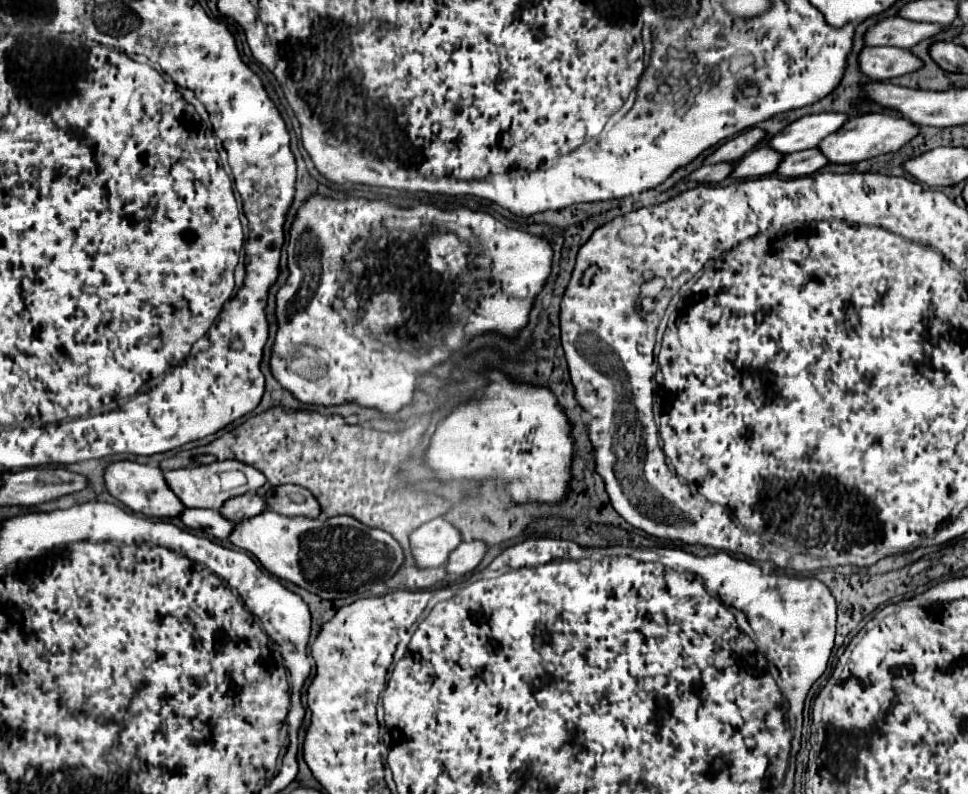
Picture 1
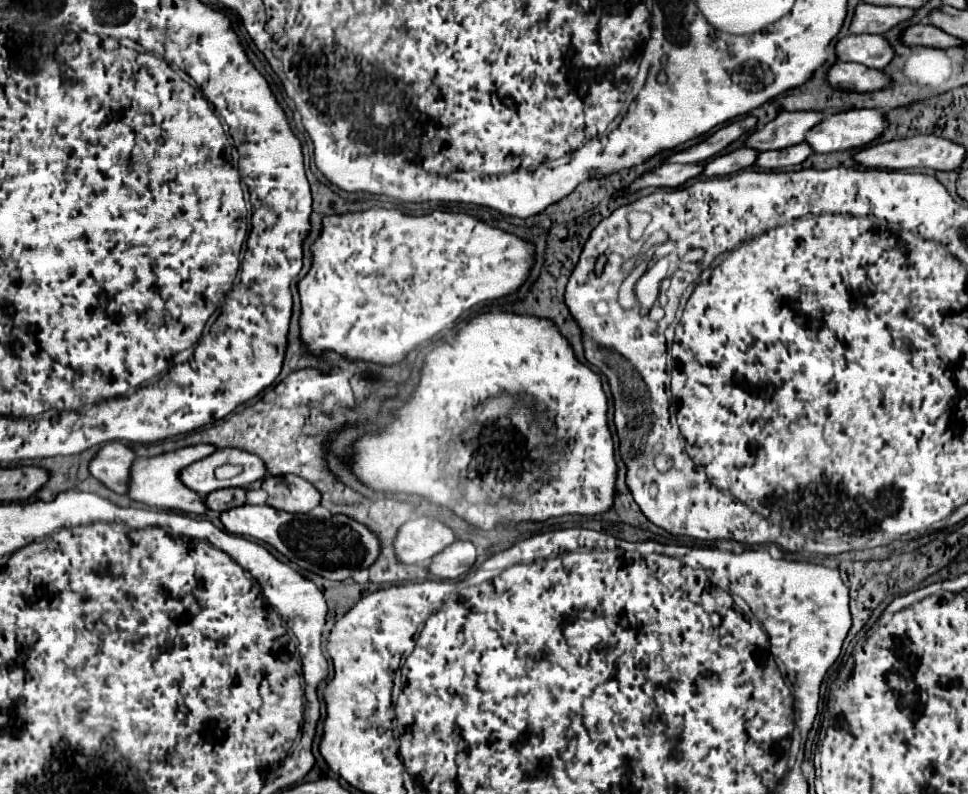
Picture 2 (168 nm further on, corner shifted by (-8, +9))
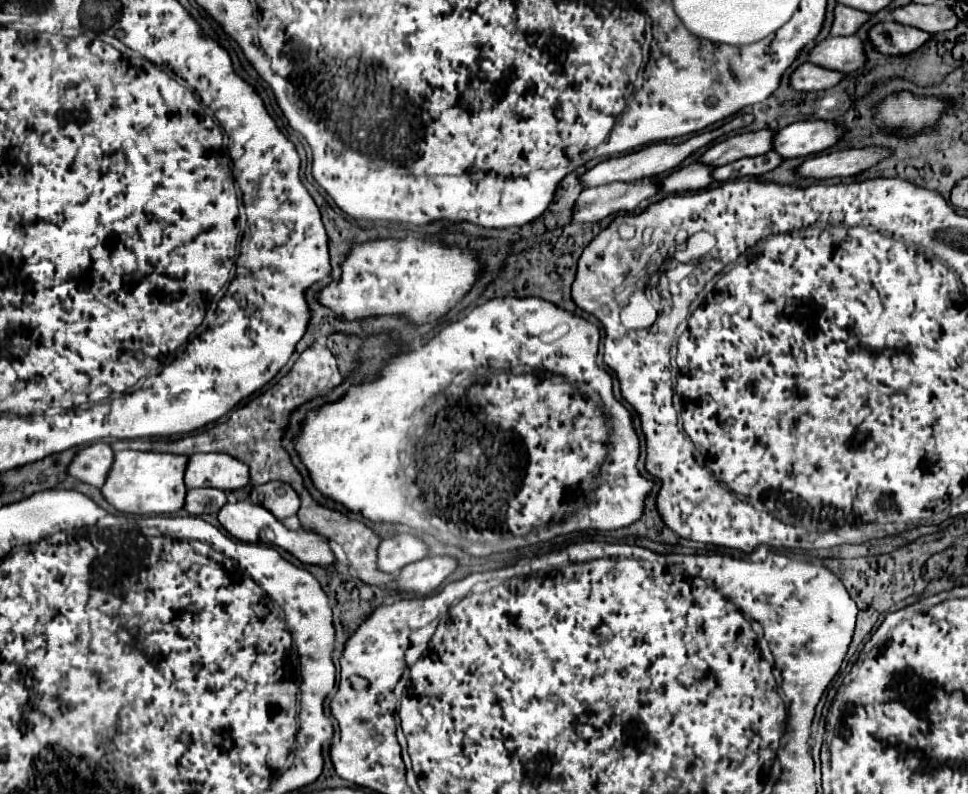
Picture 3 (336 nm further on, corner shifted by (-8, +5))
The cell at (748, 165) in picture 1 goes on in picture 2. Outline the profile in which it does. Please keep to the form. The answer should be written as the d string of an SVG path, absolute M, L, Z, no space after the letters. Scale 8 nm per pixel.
M739 148L733 150L725 156L717 156L713 158L707 166L705 166L705 174L701 174L703 178L713 178L713 176L729 176L735 174L743 168L751 168L757 162L759 152L753 148Z

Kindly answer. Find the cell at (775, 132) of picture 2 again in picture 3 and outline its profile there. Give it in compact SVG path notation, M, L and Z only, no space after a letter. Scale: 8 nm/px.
M757 130L757 132L743 132L737 136L731 136L715 146L711 146L699 162L705 166L725 166L739 158L747 156L759 156L771 150L769 142L773 140L773 130Z

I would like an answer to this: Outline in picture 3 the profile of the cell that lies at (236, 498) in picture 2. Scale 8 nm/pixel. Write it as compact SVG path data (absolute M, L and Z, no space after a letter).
M197 488L197 490L187 490L183 510L187 514L193 514L193 516L217 514L225 502L227 502L227 496L223 490Z

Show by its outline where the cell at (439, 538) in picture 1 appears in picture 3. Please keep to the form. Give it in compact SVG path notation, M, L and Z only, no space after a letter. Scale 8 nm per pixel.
M399 534L393 538L385 538L377 548L377 568L387 574L397 574L403 566L417 562L419 558L427 556L427 546L411 536Z

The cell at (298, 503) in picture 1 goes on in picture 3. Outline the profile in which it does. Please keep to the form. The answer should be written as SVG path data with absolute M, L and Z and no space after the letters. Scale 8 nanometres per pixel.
M267 482L261 486L253 486L249 498L253 504L267 508L277 520L297 514L297 506L299 506L297 494L291 490L289 484L283 482Z

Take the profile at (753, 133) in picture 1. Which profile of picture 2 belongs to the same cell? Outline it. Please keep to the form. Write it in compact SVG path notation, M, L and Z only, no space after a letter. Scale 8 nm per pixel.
M747 116L741 118L721 130L717 130L713 136L705 138L701 144L691 146L683 152L677 152L673 156L669 156L667 162L681 162L681 164L689 164L689 162L705 162L709 158L715 158L721 150L725 150L729 144L733 144L735 140L739 140L743 134L747 134L749 130L753 130L757 124L755 116Z

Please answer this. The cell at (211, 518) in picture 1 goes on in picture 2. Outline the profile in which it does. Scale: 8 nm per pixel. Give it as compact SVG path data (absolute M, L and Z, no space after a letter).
M197 444L197 446L187 446L179 448L173 452L163 452L153 458L137 458L133 464L133 474L131 474L131 484L129 484L129 496L137 502L143 502L147 506L157 506L157 508L169 508L177 512L187 512L187 514L205 514L209 508L205 504L205 498L199 496L197 492L189 490L187 486L181 486L181 480L177 478L179 470L213 454L217 448L213 444Z

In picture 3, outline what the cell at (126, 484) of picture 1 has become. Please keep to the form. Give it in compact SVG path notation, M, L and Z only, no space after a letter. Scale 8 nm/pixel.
M105 442L91 444L75 454L69 464L69 476L101 488L105 484L105 474L113 464L113 450Z

